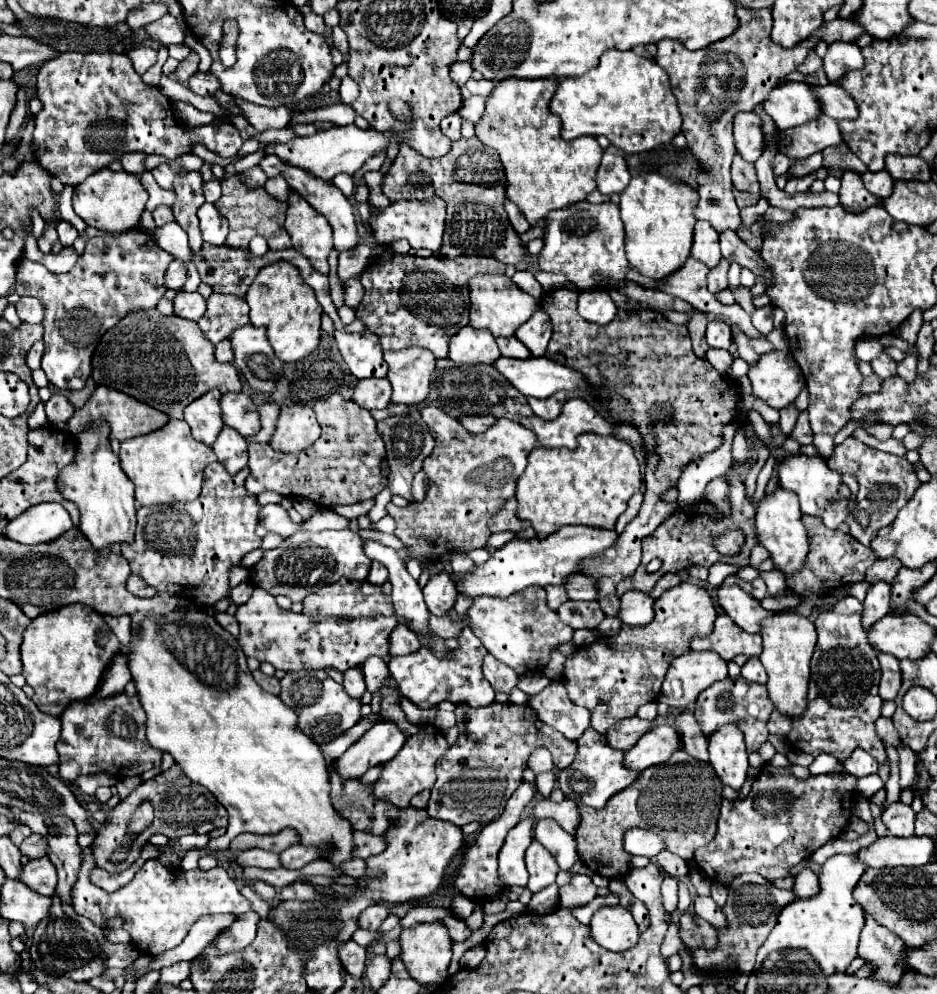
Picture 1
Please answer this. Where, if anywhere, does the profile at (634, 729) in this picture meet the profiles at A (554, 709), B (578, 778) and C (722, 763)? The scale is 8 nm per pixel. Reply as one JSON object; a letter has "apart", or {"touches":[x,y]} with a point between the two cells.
{"A":"apart","B":{"touches":[610,746]},"C":"apart"}

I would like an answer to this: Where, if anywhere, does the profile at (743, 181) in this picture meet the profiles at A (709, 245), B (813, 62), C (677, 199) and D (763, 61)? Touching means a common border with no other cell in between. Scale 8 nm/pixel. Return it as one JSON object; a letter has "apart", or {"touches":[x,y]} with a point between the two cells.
{"A":"apart","B":"apart","C":"apart","D":{"touches":[730,171]}}

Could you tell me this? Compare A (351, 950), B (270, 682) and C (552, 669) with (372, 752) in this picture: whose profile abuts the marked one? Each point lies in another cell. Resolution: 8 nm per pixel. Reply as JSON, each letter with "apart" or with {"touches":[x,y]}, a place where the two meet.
{"A":"apart","B":"apart","C":"apart"}

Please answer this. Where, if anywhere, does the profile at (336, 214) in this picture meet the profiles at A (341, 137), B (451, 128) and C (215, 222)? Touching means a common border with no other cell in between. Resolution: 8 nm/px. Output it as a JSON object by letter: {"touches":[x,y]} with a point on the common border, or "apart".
{"A":{"touches":[300,167]},"B":"apart","C":"apart"}

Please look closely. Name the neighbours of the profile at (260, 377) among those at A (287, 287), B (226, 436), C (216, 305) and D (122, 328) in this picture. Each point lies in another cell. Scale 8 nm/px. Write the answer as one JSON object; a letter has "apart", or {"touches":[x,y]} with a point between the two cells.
{"A":{"touches":[268,341]},"B":"apart","C":{"touches":[236,328]},"D":{"touches":[238,371]}}

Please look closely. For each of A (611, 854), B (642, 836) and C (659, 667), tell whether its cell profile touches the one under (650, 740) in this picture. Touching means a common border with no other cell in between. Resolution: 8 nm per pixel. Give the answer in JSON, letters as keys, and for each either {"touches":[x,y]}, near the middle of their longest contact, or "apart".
{"A":{"touches":[660,763]},"B":"apart","C":"apart"}

